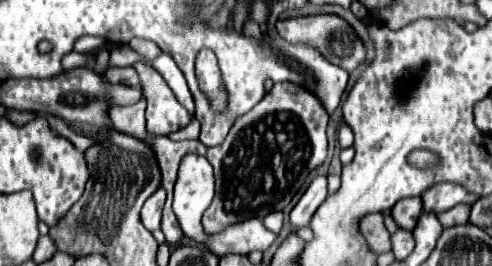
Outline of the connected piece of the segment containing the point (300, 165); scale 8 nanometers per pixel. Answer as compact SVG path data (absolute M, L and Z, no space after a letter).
M284 82L274 84L272 90L250 112L236 118L228 138L218 148L206 148L200 140L172 142L166 136L152 138L154 152L158 152L158 162L162 168L162 188L168 192L162 216L162 232L166 242L176 248L184 240L184 232L180 230L180 224L172 212L172 188L176 182L178 164L186 154L206 156L214 166L216 196L204 214L204 220L208 220L204 230L206 234L220 234L232 224L250 218L264 218L272 212L284 210L290 204L294 192L298 192L306 176L326 160L326 126L328 114L322 104L318 104L318 98L300 86Z

